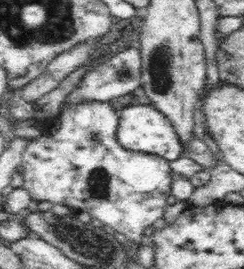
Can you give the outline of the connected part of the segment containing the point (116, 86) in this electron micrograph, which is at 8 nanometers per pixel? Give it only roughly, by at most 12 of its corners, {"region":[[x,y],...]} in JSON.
{"region":[[139,49],[86,72],[63,103],[110,101],[140,87]]}

